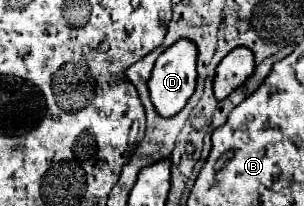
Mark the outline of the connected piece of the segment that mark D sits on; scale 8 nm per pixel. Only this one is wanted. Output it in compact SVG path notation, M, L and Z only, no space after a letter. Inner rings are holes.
M178 39L174 45L170 45L156 59L152 77L148 81L148 89L150 89L150 99L160 115L164 115L164 117L176 115L186 105L190 95L194 93L194 89L196 89L196 59L198 59L198 49L196 49L194 41L190 41L190 39Z

